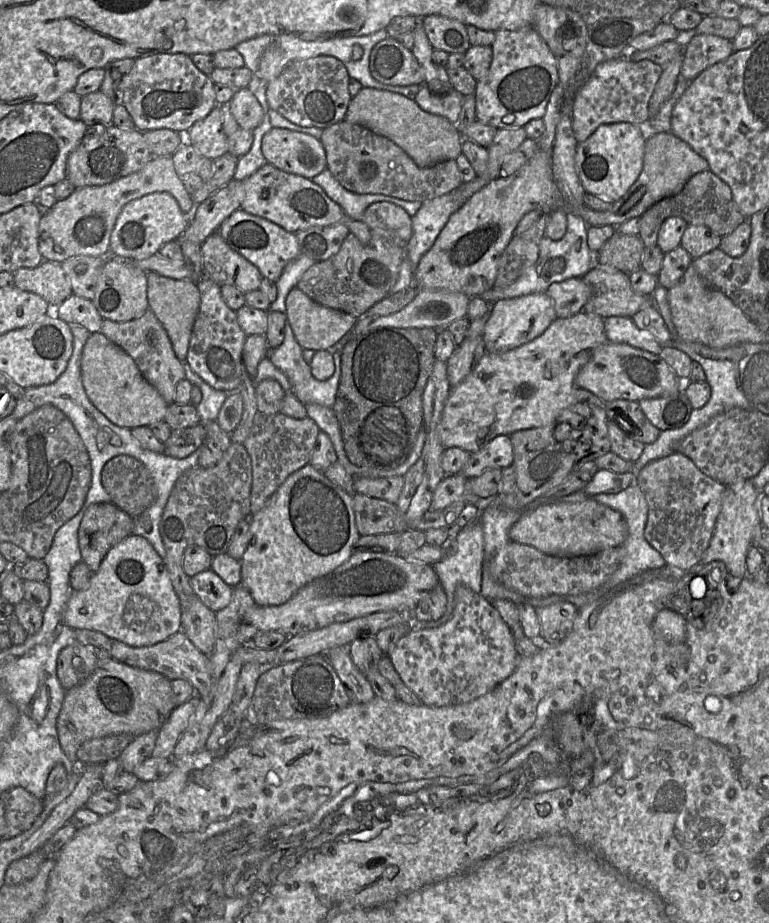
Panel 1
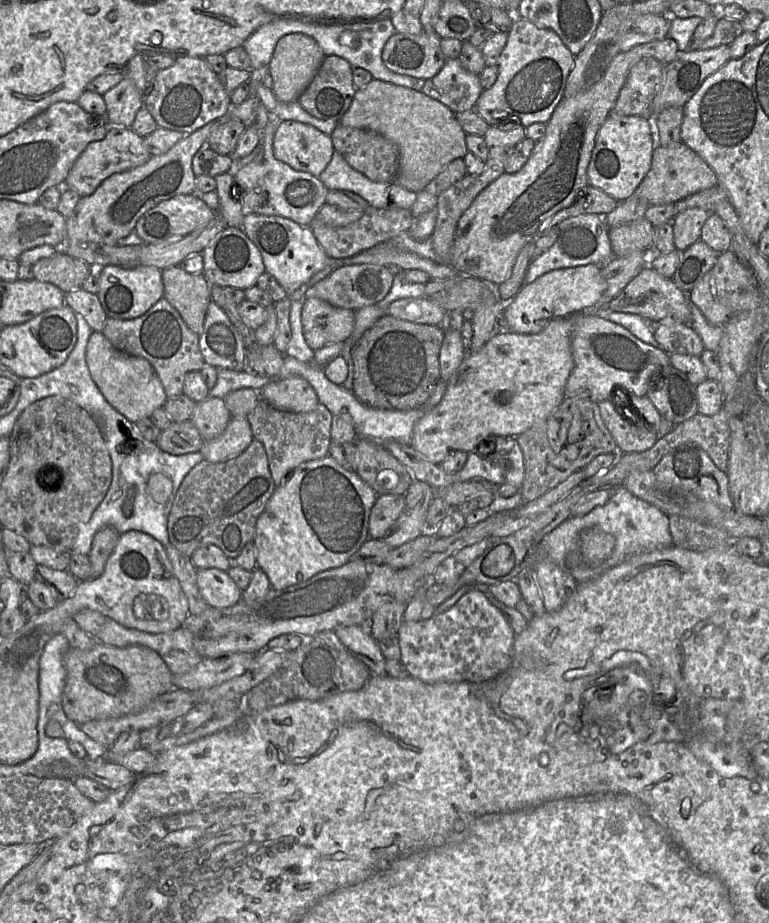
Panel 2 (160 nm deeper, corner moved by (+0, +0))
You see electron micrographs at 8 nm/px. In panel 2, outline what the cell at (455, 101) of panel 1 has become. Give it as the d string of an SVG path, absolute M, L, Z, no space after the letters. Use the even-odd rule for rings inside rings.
M455 58L447 59L442 69L425 81L421 91L456 114L474 109L483 90L479 75L467 71Z

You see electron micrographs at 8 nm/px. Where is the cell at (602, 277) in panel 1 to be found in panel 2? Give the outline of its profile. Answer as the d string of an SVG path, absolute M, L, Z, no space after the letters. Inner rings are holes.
M645 266L626 287L607 304L613 312L637 314L645 320L672 320L689 324L691 318L690 299L686 292L679 289L672 278L666 278L649 266Z

